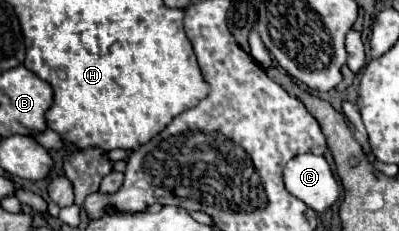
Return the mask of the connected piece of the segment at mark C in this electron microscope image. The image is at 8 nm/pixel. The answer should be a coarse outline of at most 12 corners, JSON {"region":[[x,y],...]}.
{"region":[[298,154],[284,184],[316,212],[340,186],[324,156]]}

